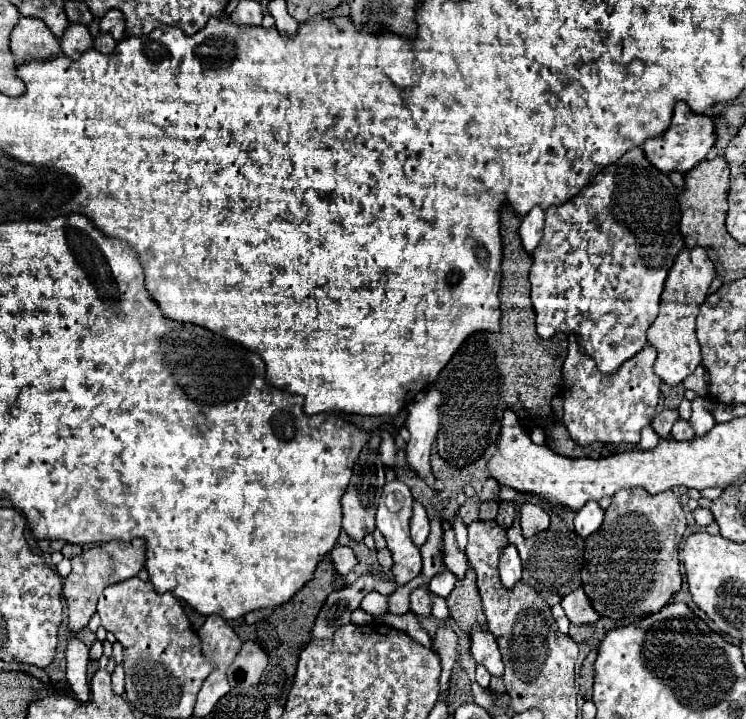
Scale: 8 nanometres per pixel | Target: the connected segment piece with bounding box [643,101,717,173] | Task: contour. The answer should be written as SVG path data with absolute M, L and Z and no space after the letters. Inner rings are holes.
M679 101L675 105L675 113L673 113L673 121L667 129L665 135L661 135L659 139L649 139L643 143L643 151L647 151L647 157L651 159L651 163L655 163L655 167L659 167L659 171L663 173L671 173L671 171L679 171L679 173L687 173L691 171L699 161L703 161L707 157L707 153L715 147L717 143L717 135L715 135L715 121L709 115L697 115L689 109L687 103Z

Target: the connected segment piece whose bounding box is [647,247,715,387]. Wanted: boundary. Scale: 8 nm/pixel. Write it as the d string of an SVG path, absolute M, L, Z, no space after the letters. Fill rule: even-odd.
M703 247L683 249L675 257L673 267L669 269L665 289L661 295L661 303L659 303L659 315L647 331L647 339L649 339L649 345L657 349L655 375L659 375L671 387L679 385L701 363L699 341L695 335L695 319L699 313L699 305L705 301L713 279L715 279L713 263L707 257Z

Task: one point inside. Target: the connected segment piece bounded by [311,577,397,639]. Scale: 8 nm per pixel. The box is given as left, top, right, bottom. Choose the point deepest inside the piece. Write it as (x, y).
(336, 612)

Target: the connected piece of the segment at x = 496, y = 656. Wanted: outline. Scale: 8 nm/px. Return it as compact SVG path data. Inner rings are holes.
M479 625L471 627L469 639L471 639L469 651L471 651L475 663L485 665L491 675L499 675L501 677L503 675L501 653L499 653L495 637L487 631L487 627L479 627Z

